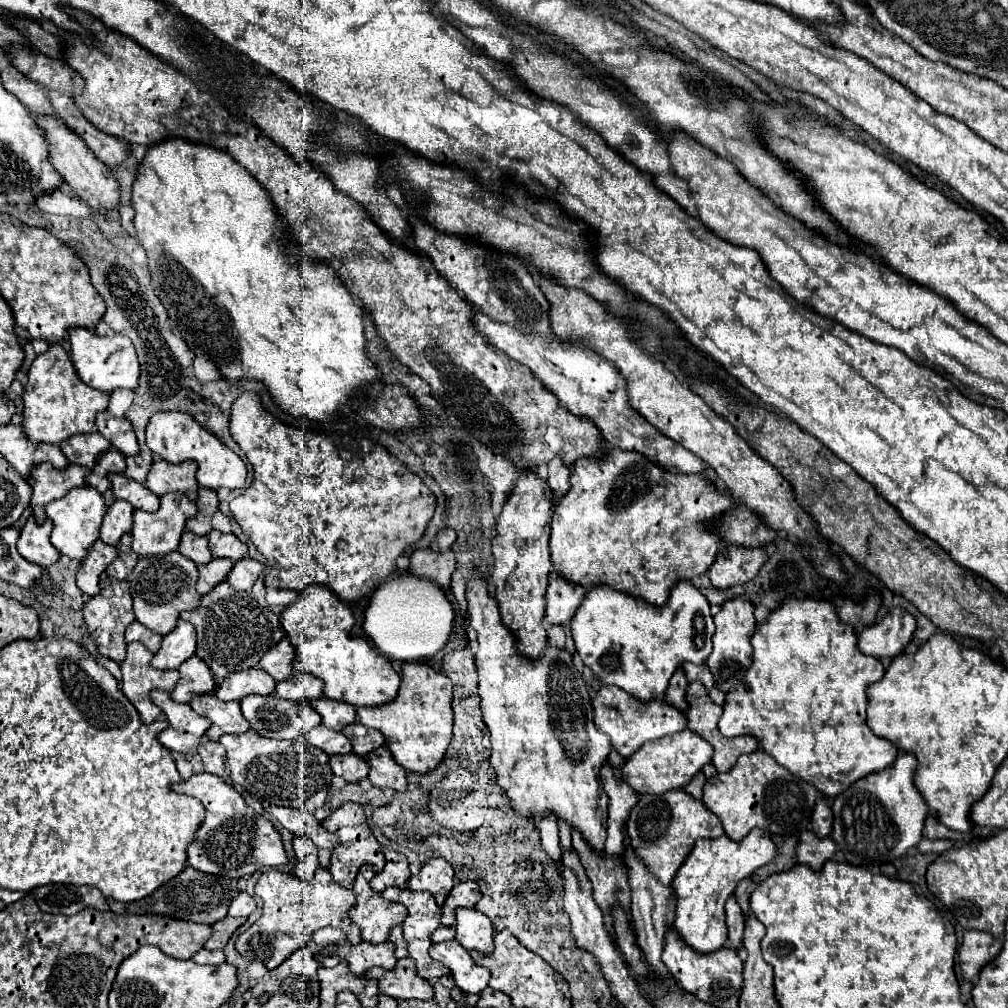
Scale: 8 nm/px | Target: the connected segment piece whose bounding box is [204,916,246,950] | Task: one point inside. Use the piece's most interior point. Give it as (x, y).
(221, 931)

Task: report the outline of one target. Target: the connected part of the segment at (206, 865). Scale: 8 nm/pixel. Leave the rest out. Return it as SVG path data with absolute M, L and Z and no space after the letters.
M206 772L192 774L188 780L172 784L170 788L178 794L190 794L198 798L206 808L204 822L194 834L194 840L188 844L188 864L192 868L224 878L244 878L262 868L288 862L282 848L282 838L272 822L266 816L254 812L244 802L240 792L234 786L226 784L220 776Z

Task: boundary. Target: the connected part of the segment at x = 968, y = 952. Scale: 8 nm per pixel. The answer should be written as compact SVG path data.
M968 930L964 934L964 942L960 946L960 970L964 980L974 980L984 964L992 962L994 956L1002 952L1002 940L994 936L986 936L986 932Z

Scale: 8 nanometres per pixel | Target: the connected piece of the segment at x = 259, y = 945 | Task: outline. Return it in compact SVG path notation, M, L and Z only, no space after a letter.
M318 868L310 882L298 880L298 876L282 874L278 870L266 870L256 882L256 896L262 898L262 916L244 930L236 940L236 950L248 960L260 960L268 970L278 968L296 948L308 944L318 928L336 926L344 930L350 944L358 944L358 926L348 918L348 910L354 906L354 892L334 884L326 868Z

